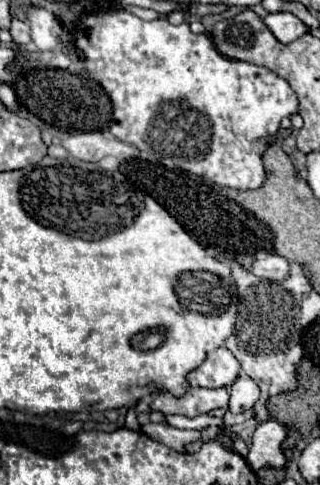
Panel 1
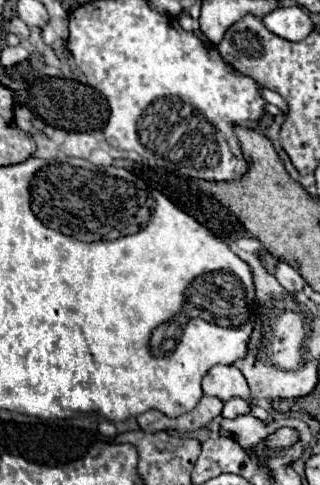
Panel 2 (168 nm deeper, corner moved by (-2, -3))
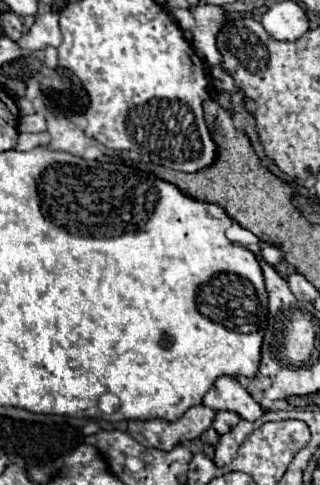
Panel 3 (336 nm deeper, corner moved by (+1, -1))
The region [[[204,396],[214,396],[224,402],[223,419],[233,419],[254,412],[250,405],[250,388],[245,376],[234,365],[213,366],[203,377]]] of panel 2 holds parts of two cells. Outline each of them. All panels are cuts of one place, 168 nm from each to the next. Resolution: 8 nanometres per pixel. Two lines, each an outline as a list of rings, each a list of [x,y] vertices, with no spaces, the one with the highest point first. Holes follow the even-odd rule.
[[[234,365],[213,366],[203,377],[202,390],[204,396],[217,397],[221,402],[227,402],[231,398],[251,400],[247,380]]]
[[[231,398],[224,402],[221,415],[223,419],[233,419],[253,412],[254,408],[250,405],[250,401],[243,398]]]

